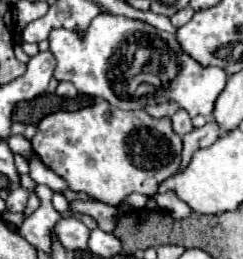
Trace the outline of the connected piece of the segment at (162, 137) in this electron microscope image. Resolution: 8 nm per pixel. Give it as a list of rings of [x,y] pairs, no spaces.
[[[107,101],[93,103],[91,107],[83,107],[79,111],[57,111],[43,117],[37,125],[37,133],[31,139],[33,151],[39,159],[59,177],[63,177],[71,191],[85,191],[101,203],[117,207],[127,195],[141,193],[153,197],[159,185],[175,175],[181,165],[181,137],[171,129],[171,119],[161,117],[155,119],[143,109],[123,111]]]

